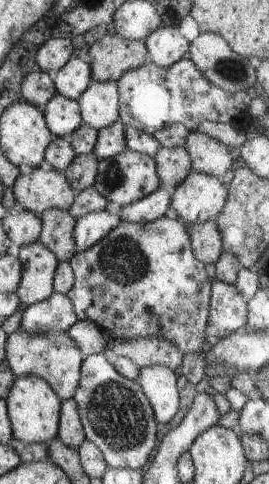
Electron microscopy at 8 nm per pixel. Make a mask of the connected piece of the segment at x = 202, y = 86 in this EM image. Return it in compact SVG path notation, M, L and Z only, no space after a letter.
M180 59L170 67L160 67L152 63L138 69L126 71L116 81L119 91L119 120L125 126L153 134L169 125L182 124L191 132L196 132L203 121L230 123L240 129L250 123L248 106L252 98L249 91L228 93L213 86L198 71L190 59Z

